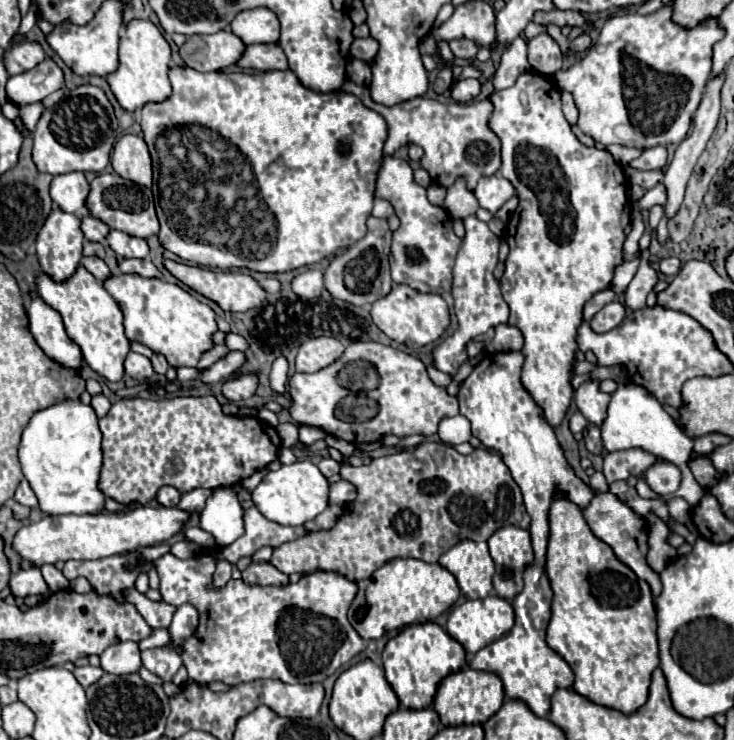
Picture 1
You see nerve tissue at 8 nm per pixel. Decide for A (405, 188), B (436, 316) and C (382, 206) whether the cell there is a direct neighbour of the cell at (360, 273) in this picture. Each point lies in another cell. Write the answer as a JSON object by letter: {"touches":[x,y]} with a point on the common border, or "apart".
{"A":{"touches":[390,246]},"B":{"touches":[384,295]},"C":{"touches":[378,217]}}

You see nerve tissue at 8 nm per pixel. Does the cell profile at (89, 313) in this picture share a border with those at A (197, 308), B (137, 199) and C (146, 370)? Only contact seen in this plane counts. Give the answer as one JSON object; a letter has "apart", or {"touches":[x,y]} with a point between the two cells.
{"A":{"touches":[119,309]},"B":"apart","C":{"touches":[124,363]}}

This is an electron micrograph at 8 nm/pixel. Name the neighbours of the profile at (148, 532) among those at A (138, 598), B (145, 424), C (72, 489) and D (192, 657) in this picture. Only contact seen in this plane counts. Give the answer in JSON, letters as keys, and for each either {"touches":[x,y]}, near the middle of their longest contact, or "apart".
{"A":"apart","B":{"touches":[143,505]},"C":{"touches":[76,514]},"D":{"touches":[100,558]}}

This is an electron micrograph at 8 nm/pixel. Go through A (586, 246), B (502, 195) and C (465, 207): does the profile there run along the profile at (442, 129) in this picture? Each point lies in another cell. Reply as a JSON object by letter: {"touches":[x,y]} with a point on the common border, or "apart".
{"A":{"touches":[495,134]},"B":{"touches":[484,176]},"C":{"touches":[465,183]}}

